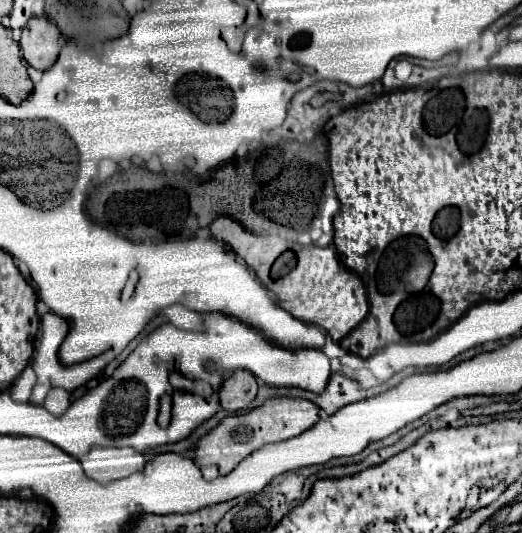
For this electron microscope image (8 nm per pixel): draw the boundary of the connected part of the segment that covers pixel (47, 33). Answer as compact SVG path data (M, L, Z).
M45 16L31 18L21 32L21 50L23 58L35 70L47 70L55 64L59 56L59 28L51 24Z

